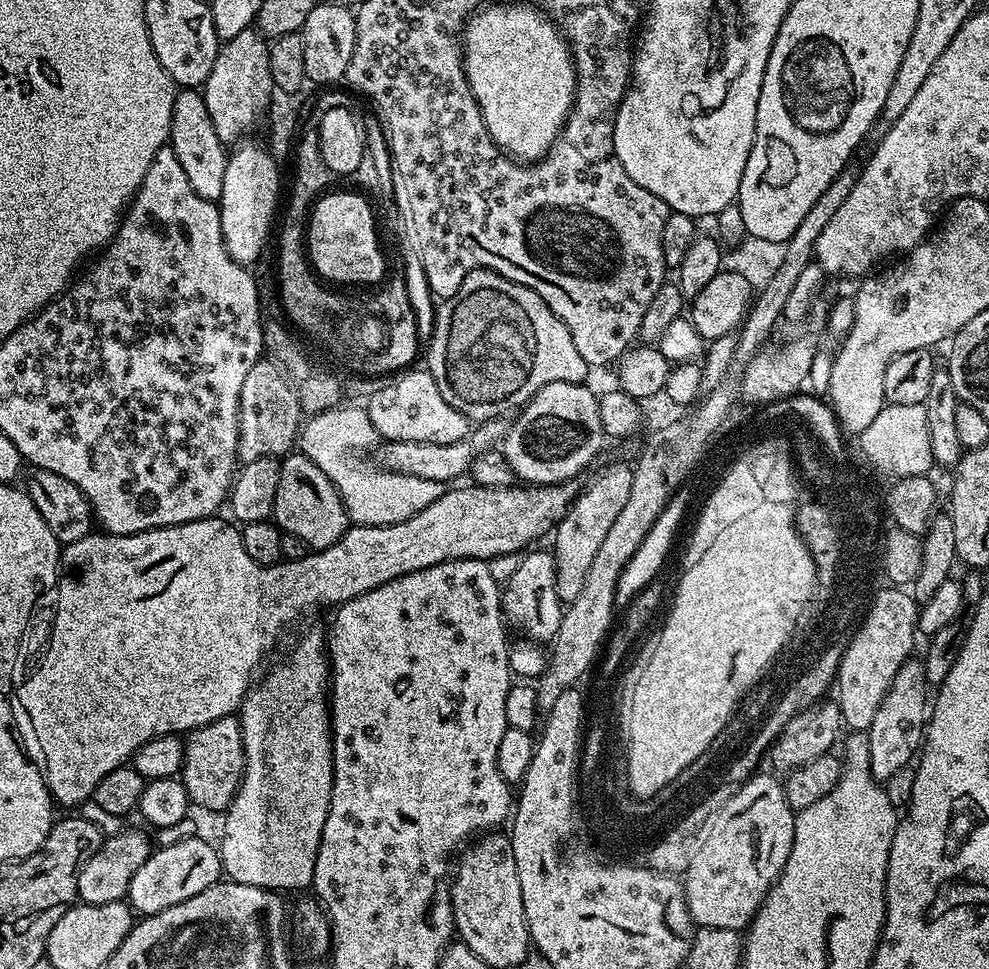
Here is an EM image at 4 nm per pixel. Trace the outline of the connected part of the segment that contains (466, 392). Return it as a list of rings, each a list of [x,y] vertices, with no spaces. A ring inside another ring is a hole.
[[[479,268],[466,274],[456,293],[440,300],[438,306],[440,309],[432,320],[432,337],[428,340],[426,371],[434,378],[438,394],[470,422],[507,417],[507,412],[512,414],[523,408],[537,390],[550,382],[583,384],[589,379],[590,366],[586,358],[578,354],[578,346],[574,346],[574,338],[570,338],[570,330],[566,330],[562,318],[526,286],[488,268]]]

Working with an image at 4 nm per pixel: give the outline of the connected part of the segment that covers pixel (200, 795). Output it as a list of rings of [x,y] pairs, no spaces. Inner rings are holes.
[[[235,715],[218,718],[187,733],[183,741],[184,765],[180,767],[178,779],[186,786],[189,801],[208,812],[227,812],[244,777],[244,747],[239,719]]]

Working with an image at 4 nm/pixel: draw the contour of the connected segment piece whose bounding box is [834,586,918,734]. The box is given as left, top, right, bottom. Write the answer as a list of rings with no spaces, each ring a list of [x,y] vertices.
[[[884,586],[876,593],[879,600],[876,600],[872,615],[859,621],[854,635],[845,647],[834,685],[834,699],[840,706],[841,721],[847,727],[849,724],[851,731],[856,734],[867,733],[870,722],[874,722],[874,714],[878,714],[878,706],[882,706],[882,698],[886,698],[886,690],[890,690],[890,682],[894,682],[894,674],[898,674],[898,670],[913,655],[912,647],[915,646],[916,640],[918,641],[918,605],[911,591],[900,586]]]

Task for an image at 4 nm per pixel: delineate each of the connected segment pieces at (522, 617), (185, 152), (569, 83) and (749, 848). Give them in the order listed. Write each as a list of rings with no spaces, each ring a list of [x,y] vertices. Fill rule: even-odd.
[[[551,551],[531,552],[519,561],[513,576],[502,584],[500,607],[504,610],[505,621],[513,629],[516,627],[521,637],[532,642],[550,642],[558,634],[565,612],[556,589],[556,558]]]
[[[185,88],[177,91],[174,114],[170,118],[168,144],[174,154],[178,154],[178,162],[182,165],[190,186],[194,186],[194,194],[198,194],[198,198],[219,201],[222,178],[226,178],[229,153],[225,144],[218,138],[218,130],[214,130],[214,122],[210,122],[210,110],[206,110],[203,95],[197,89]]]
[[[531,3],[492,4],[481,7],[468,17],[462,33],[464,73],[480,107],[490,138],[506,156],[517,162],[541,160],[559,138],[576,97],[576,64],[563,32],[551,16],[544,15]]]
[[[760,775],[749,776],[740,785],[726,806],[722,806],[722,810],[712,817],[706,828],[708,833],[699,837],[694,858],[690,858],[690,866],[682,876],[686,906],[692,915],[693,925],[725,927],[736,932],[747,929],[790,858],[790,850],[794,846],[796,812],[786,802],[783,783],[775,775]]]

